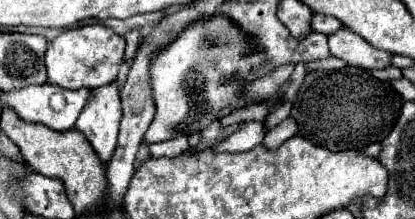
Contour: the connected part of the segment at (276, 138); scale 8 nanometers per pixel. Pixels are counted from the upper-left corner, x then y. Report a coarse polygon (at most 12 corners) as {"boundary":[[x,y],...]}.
{"boundary":[[285,119],[263,139],[263,145],[277,149],[297,135],[297,123]]}

